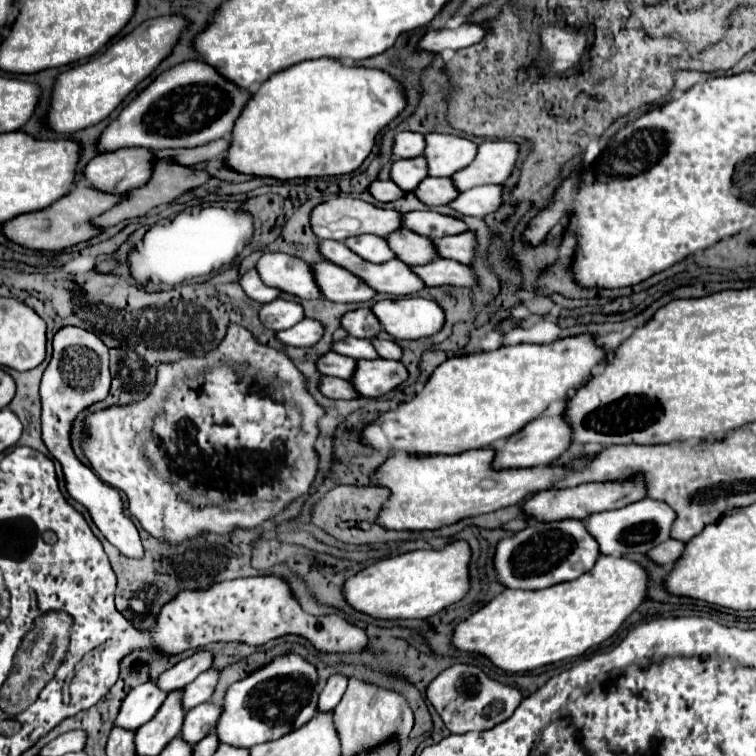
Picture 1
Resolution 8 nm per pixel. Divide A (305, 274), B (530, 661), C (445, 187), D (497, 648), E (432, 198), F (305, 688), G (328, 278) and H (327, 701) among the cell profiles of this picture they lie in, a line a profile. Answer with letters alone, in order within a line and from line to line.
A
B D
C E
F
G
H

